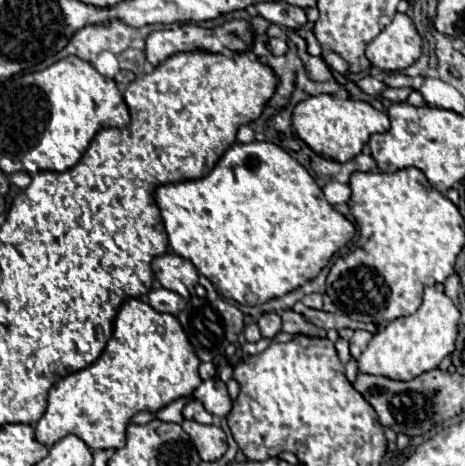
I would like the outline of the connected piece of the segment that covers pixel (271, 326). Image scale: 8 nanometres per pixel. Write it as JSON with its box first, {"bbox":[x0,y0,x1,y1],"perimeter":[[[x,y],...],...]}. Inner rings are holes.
{"bbox":[258,312,282,338],"perimeter":[[[268,312],[268,314],[260,316],[258,326],[260,326],[260,332],[264,338],[274,338],[280,332],[282,322],[280,322],[280,316],[276,312]]]}

